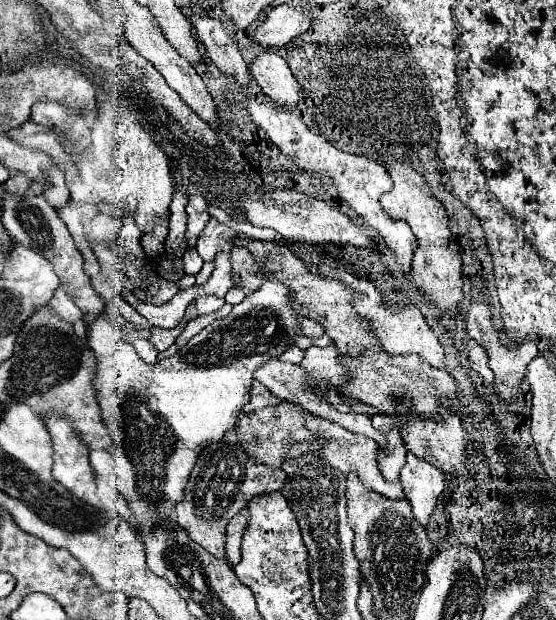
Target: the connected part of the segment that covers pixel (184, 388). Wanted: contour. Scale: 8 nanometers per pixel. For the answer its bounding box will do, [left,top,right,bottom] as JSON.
[87,279,301,531]

